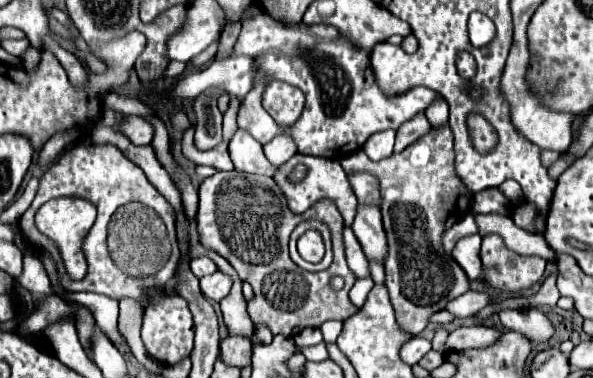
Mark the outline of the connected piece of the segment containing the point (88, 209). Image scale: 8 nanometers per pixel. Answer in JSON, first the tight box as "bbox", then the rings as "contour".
{"bbox":[36,198,97,280],"contour":[[[82,198],[50,200],[36,212],[36,228],[58,246],[64,268],[72,280],[82,280],[84,274],[88,272],[88,262],[82,252],[82,242],[88,236],[88,230],[92,228],[96,216],[97,209],[94,204]]]}

